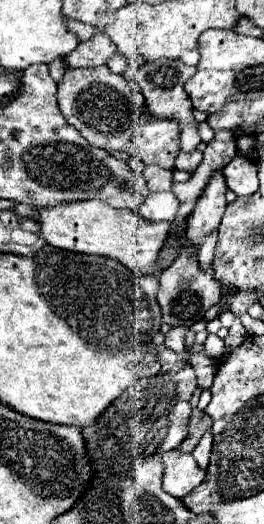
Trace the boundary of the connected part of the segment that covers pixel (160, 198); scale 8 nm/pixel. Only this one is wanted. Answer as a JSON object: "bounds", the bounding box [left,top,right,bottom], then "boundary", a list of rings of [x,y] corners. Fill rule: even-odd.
{"bounds":[139,192,179,222],"boundary":[[[155,192],[147,196],[139,212],[145,220],[151,222],[161,222],[161,220],[171,222],[177,214],[177,208],[179,208],[179,200],[175,198],[173,192]]]}

